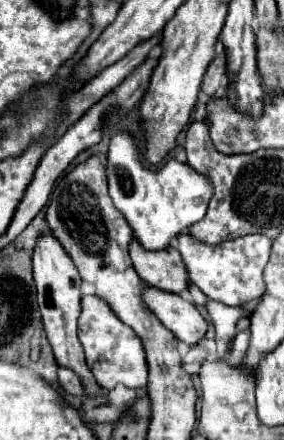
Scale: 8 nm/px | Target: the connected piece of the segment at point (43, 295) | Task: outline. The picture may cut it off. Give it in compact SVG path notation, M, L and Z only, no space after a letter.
M52 233L42 235L36 243L36 251L34 251L34 283L38 289L38 303L40 303L40 313L42 313L42 321L44 321L44 329L48 335L48 343L56 355L56 361L60 367L66 367L70 371L74 371L76 375L82 377L84 385L86 385L86 393L88 397L98 397L102 395L102 391L96 387L96 381L86 365L84 359L84 349L78 341L76 335L76 319L80 315L80 285L82 279L72 263L72 259L66 255L66 251L62 249L62 245L58 243L58 239L54 239Z

